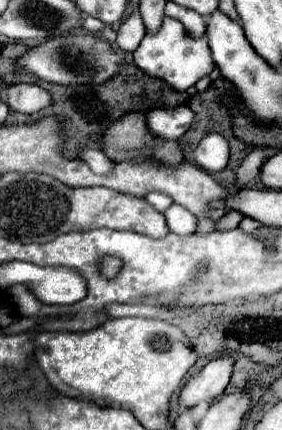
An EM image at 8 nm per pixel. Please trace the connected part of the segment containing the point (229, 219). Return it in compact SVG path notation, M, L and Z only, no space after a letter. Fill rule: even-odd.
M236 210L226 212L218 222L214 222L214 230L220 230L220 232L232 230L232 228L236 228L240 224L240 220L242 220L242 214L240 212L236 212Z

